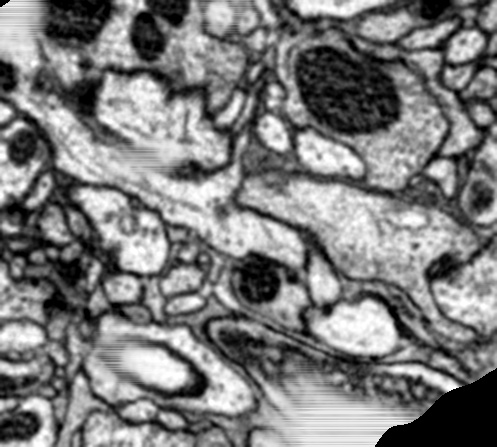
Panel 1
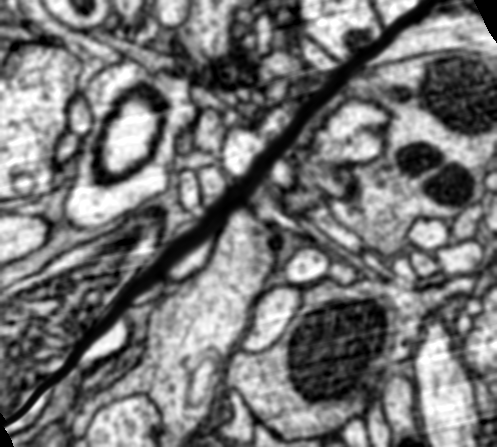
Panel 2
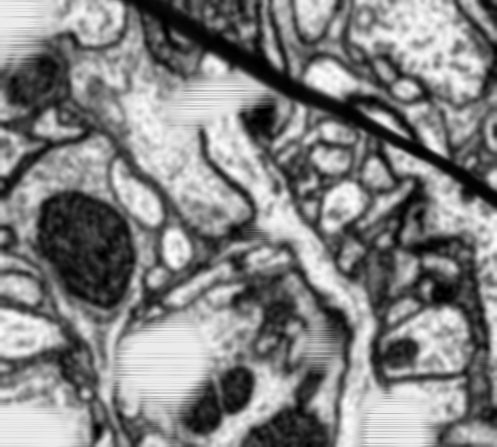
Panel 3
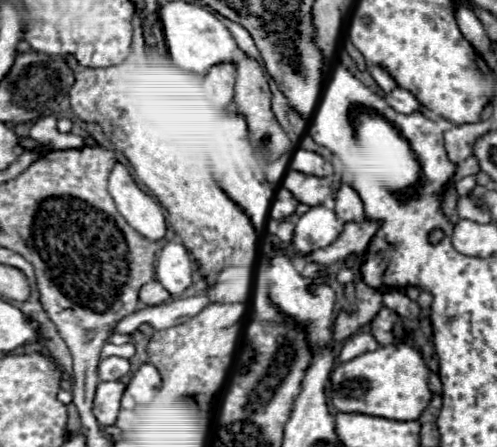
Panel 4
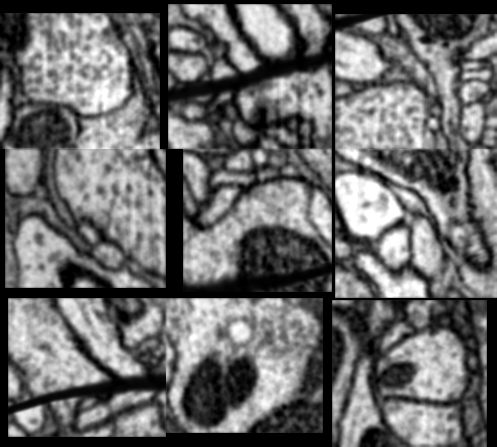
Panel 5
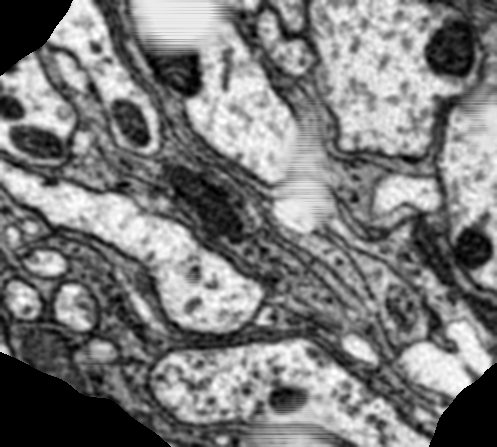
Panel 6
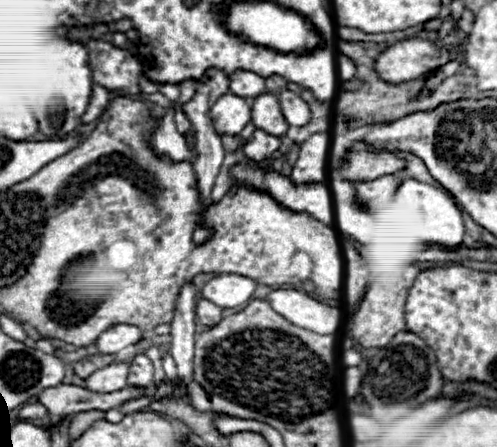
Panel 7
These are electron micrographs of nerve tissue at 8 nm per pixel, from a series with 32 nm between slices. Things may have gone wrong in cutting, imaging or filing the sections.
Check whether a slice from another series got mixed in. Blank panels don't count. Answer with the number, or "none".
6

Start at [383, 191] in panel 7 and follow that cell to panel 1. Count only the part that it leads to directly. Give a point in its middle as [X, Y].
[321, 283]

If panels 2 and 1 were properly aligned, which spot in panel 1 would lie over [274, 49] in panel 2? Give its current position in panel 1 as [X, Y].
[42, 230]

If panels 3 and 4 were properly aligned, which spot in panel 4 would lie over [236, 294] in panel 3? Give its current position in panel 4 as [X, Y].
[229, 319]

